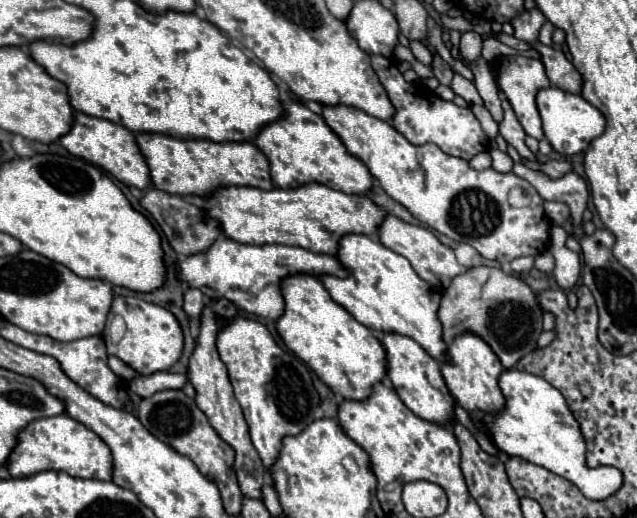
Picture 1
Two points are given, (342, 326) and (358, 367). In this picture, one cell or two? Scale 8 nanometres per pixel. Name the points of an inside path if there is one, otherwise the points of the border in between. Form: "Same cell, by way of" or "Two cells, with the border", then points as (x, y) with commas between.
Same cell, by way of (348, 341)

